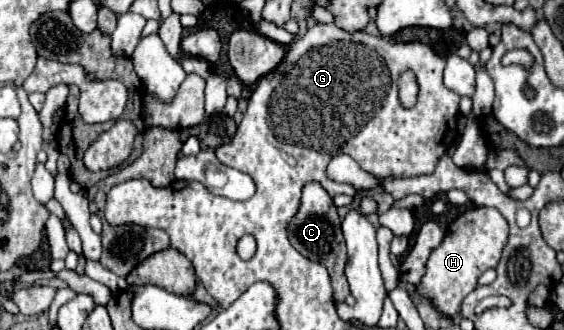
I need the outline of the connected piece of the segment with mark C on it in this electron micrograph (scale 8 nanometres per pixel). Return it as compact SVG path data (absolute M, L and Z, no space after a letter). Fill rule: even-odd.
M311 182L303 188L301 208L289 224L289 240L305 258L309 258L313 262L319 262L329 270L335 302L345 302L345 298L349 296L349 284L345 282L347 252L345 252L345 246L341 246L343 244L343 234L341 234L341 226L339 226L339 216L337 216L337 208L333 206L327 192L315 182ZM341 254L345 254L345 258L341 258Z

